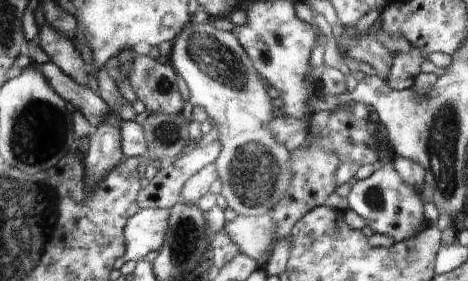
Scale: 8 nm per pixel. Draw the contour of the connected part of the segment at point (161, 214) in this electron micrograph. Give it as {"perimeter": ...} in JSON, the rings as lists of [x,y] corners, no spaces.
{"perimeter":[[[145,208],[128,219],[125,239],[127,249],[120,263],[143,259],[149,251],[159,251],[166,242],[172,211]]]}

